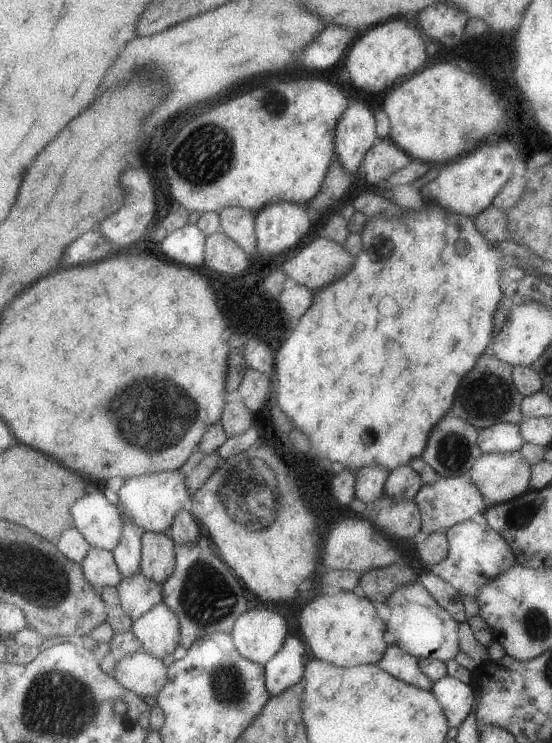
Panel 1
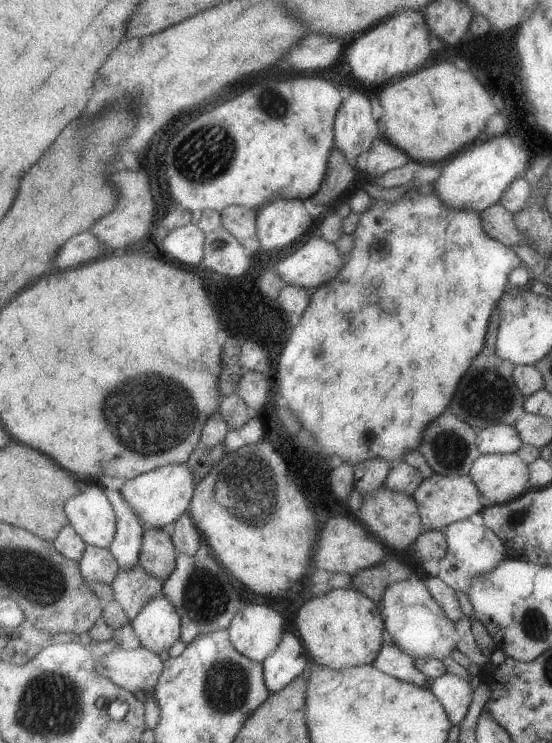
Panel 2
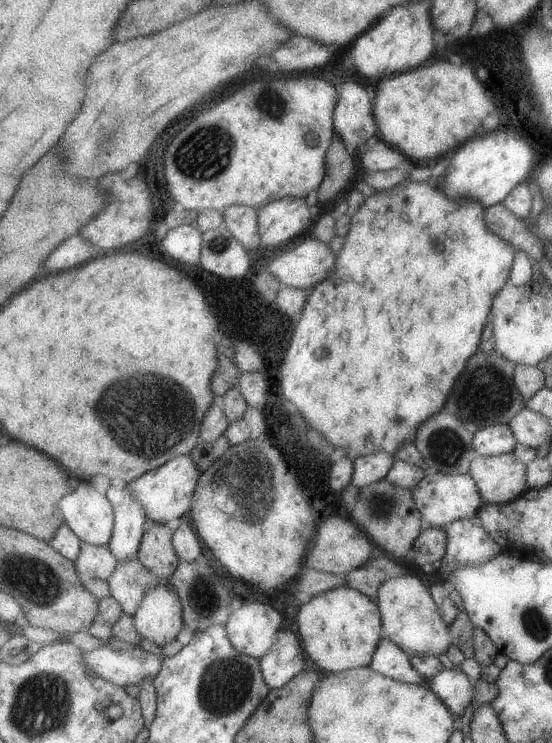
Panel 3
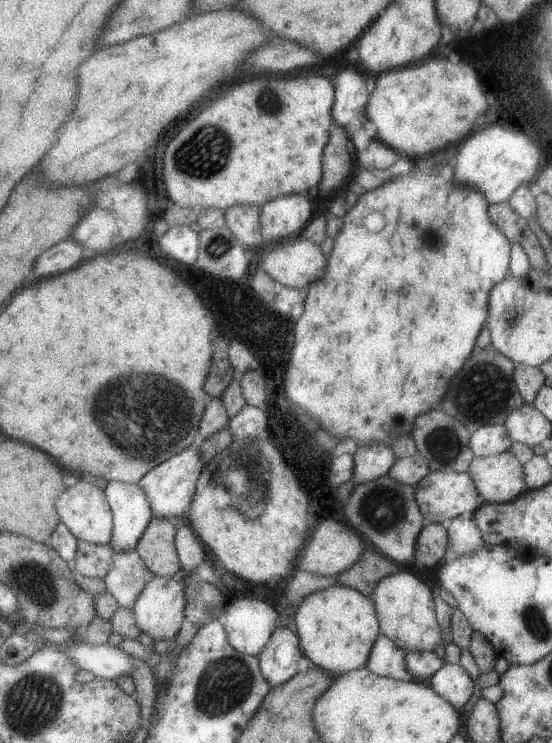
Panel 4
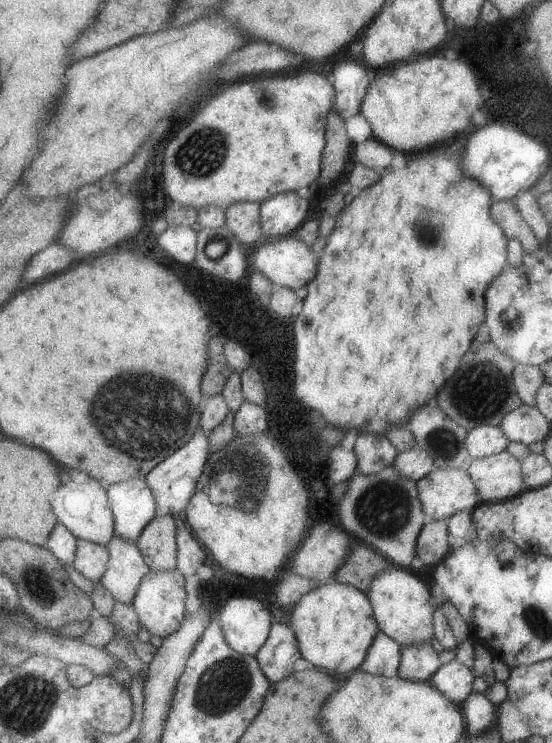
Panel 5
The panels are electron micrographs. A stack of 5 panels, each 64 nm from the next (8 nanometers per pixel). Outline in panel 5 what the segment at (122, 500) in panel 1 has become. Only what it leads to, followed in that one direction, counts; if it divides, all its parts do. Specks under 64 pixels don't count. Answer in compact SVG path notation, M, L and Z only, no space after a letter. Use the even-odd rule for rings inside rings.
M201 428L186 446L183 446L178 452L175 452L175 455L167 458L162 464L159 464L159 467L156 467L146 477L157 500L160 513L176 516L179 512L186 511L192 497L198 492L198 481L210 460L210 453L210 436Z

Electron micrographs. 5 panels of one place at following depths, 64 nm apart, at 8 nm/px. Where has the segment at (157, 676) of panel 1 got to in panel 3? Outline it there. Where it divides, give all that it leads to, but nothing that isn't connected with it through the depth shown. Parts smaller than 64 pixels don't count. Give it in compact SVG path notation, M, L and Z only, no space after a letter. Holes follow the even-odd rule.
M108 646L96 647L85 651L83 660L91 673L123 688L141 684L147 678L155 680L163 668L160 656L140 646L115 650Z

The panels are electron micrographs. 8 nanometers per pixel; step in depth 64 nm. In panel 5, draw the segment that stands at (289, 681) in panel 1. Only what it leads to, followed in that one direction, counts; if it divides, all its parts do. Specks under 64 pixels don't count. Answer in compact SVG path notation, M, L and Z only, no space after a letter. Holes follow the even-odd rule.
M273 624L270 638L256 658L272 684L292 676L295 662L303 658L292 626Z

